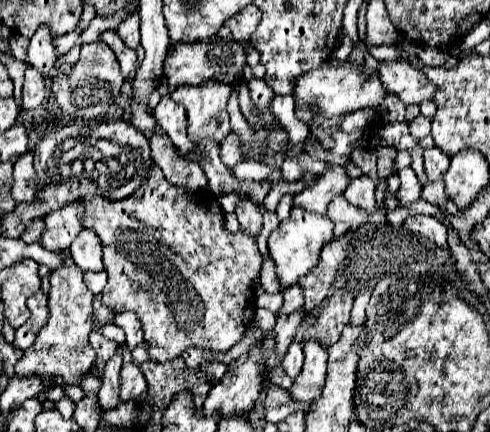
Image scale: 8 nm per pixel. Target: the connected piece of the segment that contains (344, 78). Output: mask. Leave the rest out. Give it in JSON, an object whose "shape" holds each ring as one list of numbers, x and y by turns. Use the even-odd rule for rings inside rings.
{"shape":[[344,61,340,67,318,67,308,73,302,73,296,79,292,97,296,99,296,107,308,105,310,111,320,111,326,119,352,113,356,109,366,107,380,107,384,101,386,91,382,91,382,83,378,83,378,75,364,79,364,69,352,67,348,61]]}

